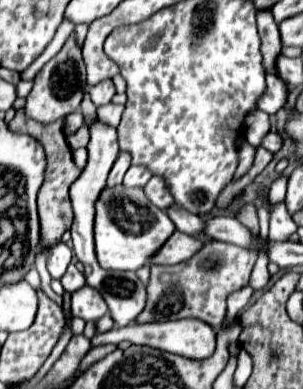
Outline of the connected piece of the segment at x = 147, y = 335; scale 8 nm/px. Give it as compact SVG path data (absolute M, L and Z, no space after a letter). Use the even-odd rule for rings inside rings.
M193 318L175 320L175 322L157 322L157 324L129 324L125 328L113 328L105 334L95 334L91 344L93 346L107 344L107 342L119 344L123 340L129 340L131 344L153 346L157 350L165 350L165 352L173 352L173 354L179 354L185 358L197 358L197 360L209 358L215 352L215 330L209 324L205 324L201 320L193 320Z

